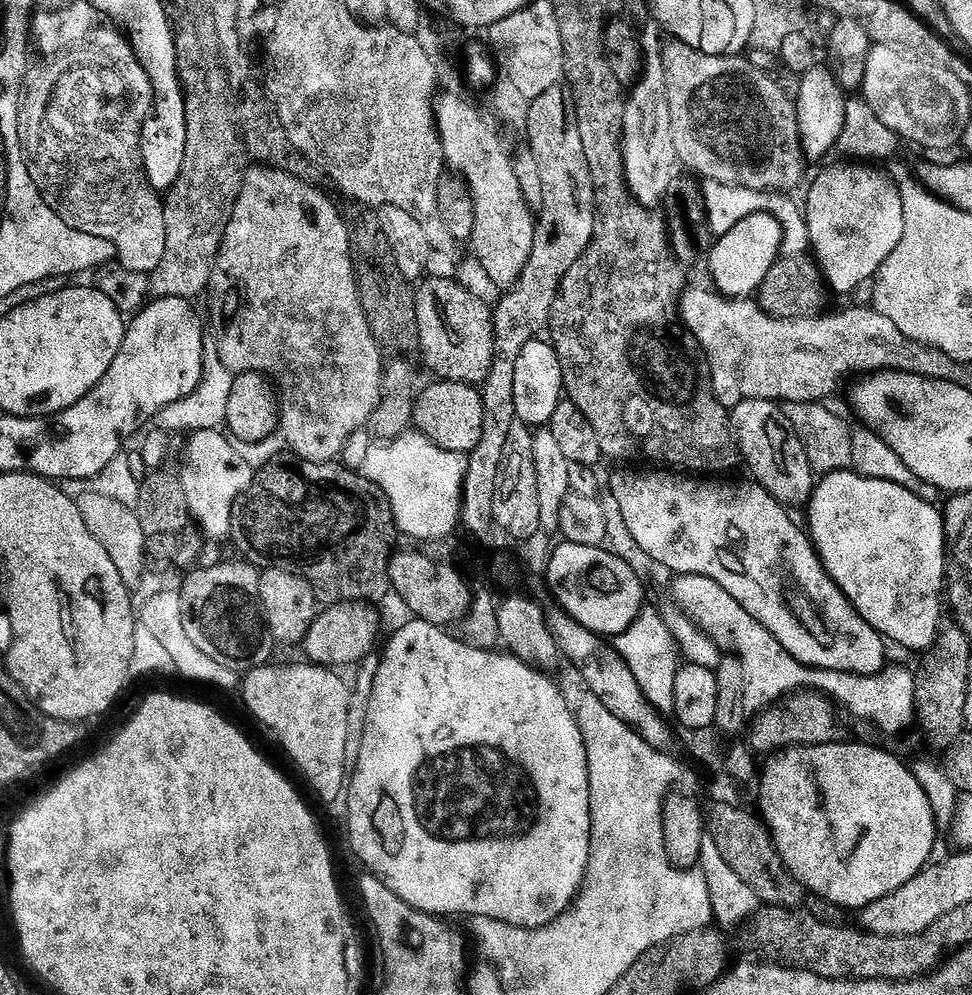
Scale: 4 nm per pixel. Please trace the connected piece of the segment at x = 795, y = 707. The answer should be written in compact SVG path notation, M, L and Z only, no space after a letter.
M797 690L775 701L763 712L757 712L747 725L747 747L753 753L772 754L777 749L795 748L802 744L830 744L841 739L840 728L836 725L838 708L823 692Z

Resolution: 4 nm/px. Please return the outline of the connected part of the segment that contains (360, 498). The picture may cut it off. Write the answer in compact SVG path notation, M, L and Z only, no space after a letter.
M288 458L285 464L280 463L259 469L250 486L234 502L230 540L244 555L241 557L260 570L281 568L301 576L310 582L317 601L324 606L377 602L389 595L388 564L394 555L392 543L398 537L398 529L379 486L340 462L319 464Z

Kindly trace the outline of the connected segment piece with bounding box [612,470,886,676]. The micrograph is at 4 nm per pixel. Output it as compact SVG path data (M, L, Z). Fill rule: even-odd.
M648 470L652 472L616 472L612 476L612 496L616 499L616 508L620 511L620 516L624 519L624 528L632 535L632 540L653 560L656 564L661 564L664 568L669 568L672 574L682 576L705 576L714 582L718 582L718 586L722 586L722 590L726 590L726 594L730 594L730 598L734 598L734 602L738 602L738 606L742 606L742 610L746 610L746 614L750 614L770 633L775 640L782 646L782 650L786 650L786 654L790 654L797 662L804 665L805 668L821 668L822 670L830 670L831 672L845 672L846 674L858 674L859 676L873 676L878 674L886 666L884 660L884 647L886 641L861 618L854 610L854 606L848 601L846 596L842 594L842 590L830 577L826 574L826 570L820 565L820 556L816 553L811 539L803 527L800 528L792 521L792 516L787 507L781 504L779 500L775 500L761 484L755 482L747 482L748 484L715 484L712 478L693 478L688 474L673 474L668 470Z

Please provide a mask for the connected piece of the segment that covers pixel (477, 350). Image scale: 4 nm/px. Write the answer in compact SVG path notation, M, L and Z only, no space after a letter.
M428 278L416 288L418 348L419 351L424 351L424 364L433 372L433 377L453 380L459 384L483 385L484 379L490 374L492 365L492 313L491 307L470 294L470 291L464 289L455 278Z

